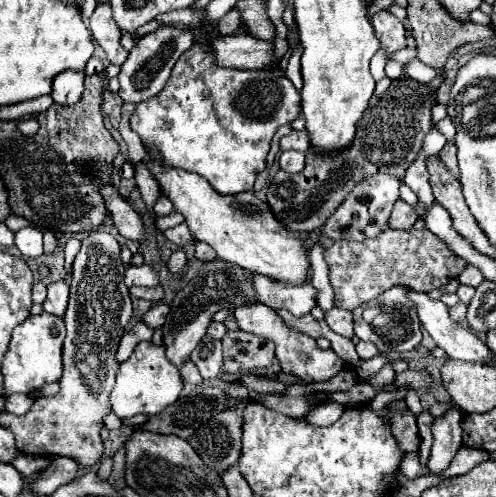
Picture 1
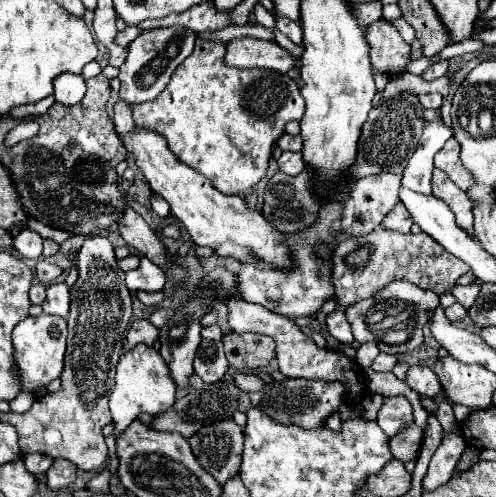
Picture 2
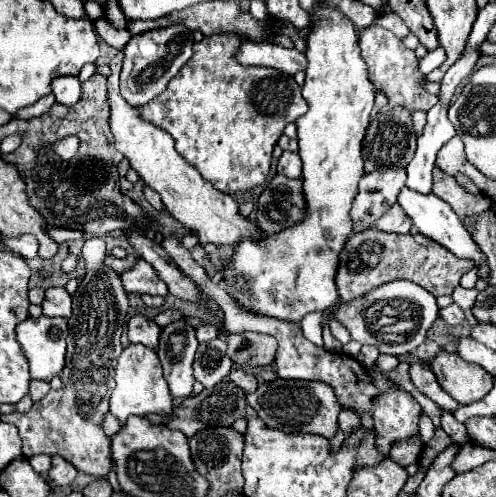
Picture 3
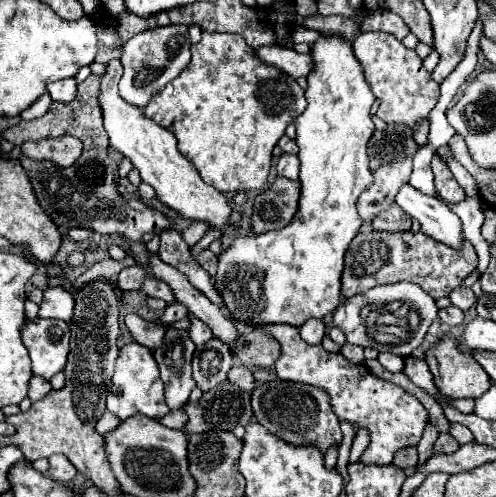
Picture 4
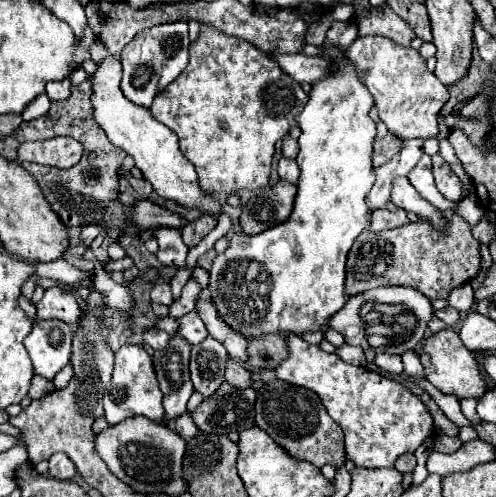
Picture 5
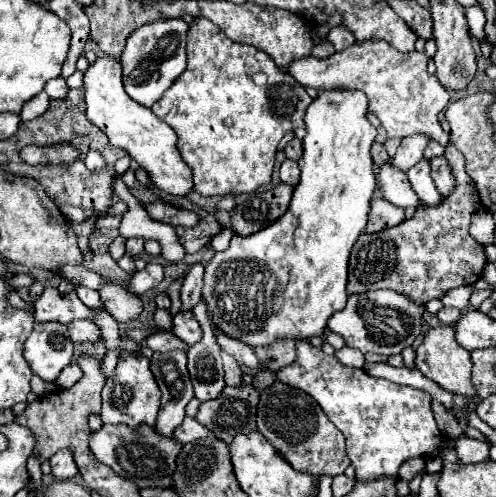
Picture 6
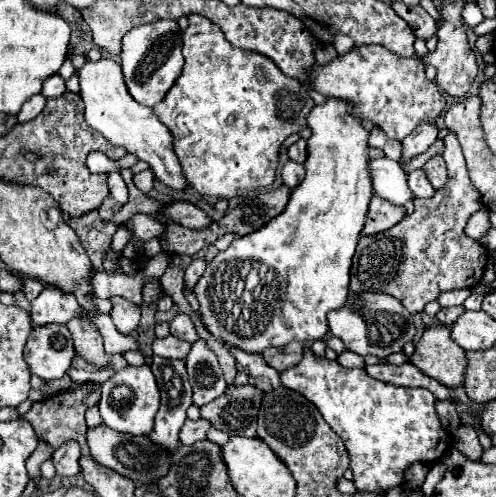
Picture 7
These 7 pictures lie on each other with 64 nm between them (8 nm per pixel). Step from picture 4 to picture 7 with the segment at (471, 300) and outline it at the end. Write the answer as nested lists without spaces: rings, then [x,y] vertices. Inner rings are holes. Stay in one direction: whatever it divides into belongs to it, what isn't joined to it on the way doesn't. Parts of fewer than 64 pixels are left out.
[[[448,290],[438,296],[440,306],[460,306],[470,296],[470,290]]]

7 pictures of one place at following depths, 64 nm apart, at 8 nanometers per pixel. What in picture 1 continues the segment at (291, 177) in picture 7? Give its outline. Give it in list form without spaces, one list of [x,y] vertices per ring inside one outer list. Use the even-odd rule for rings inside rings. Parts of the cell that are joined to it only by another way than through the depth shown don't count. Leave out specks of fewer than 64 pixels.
[[[288,150],[288,152],[282,152],[280,156],[280,168],[290,172],[290,174],[296,174],[304,168],[304,152],[296,152],[296,150]]]

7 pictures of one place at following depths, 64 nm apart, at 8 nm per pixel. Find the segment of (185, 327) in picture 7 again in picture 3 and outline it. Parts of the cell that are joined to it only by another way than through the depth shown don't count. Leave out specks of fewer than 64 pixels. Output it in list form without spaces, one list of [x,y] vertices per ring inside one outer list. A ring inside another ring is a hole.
[[[202,324],[202,326],[196,328],[198,342],[210,342],[216,336],[218,336],[218,332],[216,332],[216,328],[212,328],[212,324]]]

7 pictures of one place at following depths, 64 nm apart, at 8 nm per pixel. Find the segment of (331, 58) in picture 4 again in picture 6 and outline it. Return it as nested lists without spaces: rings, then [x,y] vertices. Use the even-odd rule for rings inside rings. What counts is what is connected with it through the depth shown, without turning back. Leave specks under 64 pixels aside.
[[[318,90],[318,98],[308,106],[304,116],[308,134],[302,140],[304,156],[298,160],[302,176],[300,184],[294,188],[288,212],[256,234],[234,236],[230,248],[216,252],[206,264],[202,302],[208,308],[212,324],[226,336],[240,340],[250,348],[268,346],[284,338],[310,340],[322,336],[330,314],[346,306],[350,250],[366,228],[370,200],[376,190],[374,162],[370,158],[376,128],[368,122],[366,108],[368,100],[362,92]]]

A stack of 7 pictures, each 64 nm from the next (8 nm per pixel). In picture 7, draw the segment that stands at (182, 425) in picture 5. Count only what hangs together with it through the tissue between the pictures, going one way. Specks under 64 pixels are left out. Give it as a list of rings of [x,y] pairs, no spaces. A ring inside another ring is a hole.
[[[186,420],[184,430],[180,430],[180,442],[182,442],[184,446],[192,446],[194,442],[204,440],[204,438],[206,438],[206,432],[210,430],[210,426],[212,426],[212,424],[210,424],[208,420],[196,420],[196,422]]]

